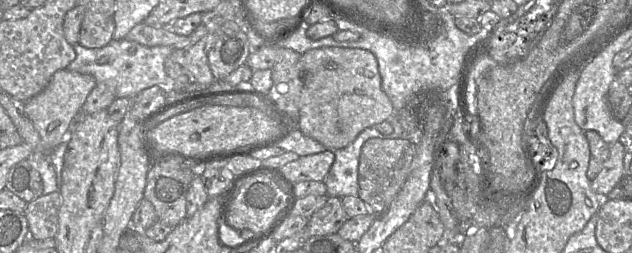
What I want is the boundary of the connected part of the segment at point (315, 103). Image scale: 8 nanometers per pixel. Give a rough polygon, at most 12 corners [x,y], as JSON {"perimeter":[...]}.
{"perimeter":[[301,55],[297,128],[328,150],[395,115],[375,55]]}

